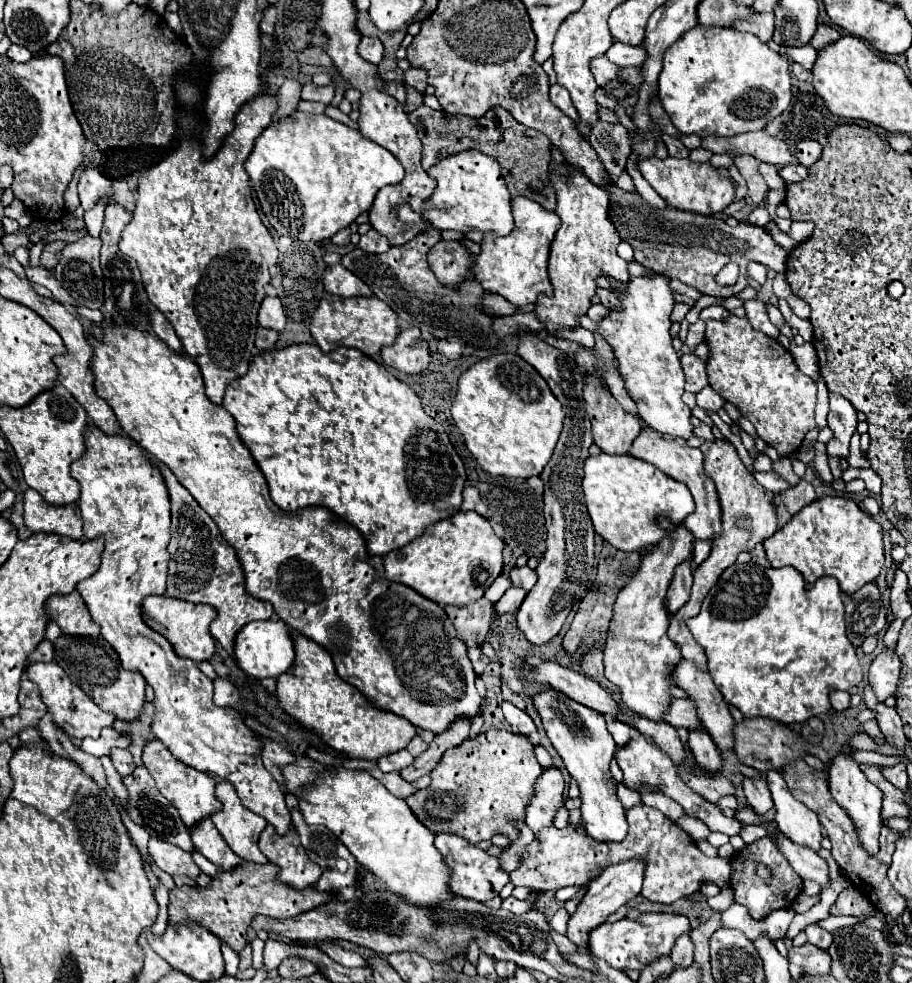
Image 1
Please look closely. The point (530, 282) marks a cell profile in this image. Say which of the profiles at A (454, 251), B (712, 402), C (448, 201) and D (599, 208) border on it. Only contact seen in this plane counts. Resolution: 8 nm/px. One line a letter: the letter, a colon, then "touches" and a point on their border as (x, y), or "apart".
A: touches (471, 265)
B: apart
C: touches (511, 227)
D: touches (548, 258)

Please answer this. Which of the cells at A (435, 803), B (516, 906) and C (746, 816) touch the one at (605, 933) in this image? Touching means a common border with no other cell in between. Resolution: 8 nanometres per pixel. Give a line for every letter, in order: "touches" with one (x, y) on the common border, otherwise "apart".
A: apart
B: apart
C: apart

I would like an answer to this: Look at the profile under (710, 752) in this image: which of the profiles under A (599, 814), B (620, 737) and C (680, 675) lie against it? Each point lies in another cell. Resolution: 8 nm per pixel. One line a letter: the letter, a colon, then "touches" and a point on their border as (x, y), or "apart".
A: apart
B: apart
C: touches (711, 737)

